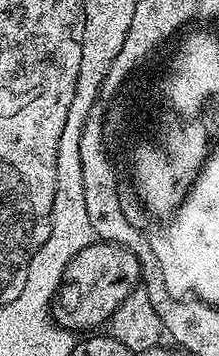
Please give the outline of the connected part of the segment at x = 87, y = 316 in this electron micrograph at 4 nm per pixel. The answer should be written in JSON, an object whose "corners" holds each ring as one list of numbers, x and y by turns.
{"corners":[[93,241,72,257,62,283,52,302,53,317,61,327,75,333,86,333,109,324,112,313,139,286,142,277,140,261,133,251,119,244]]}

